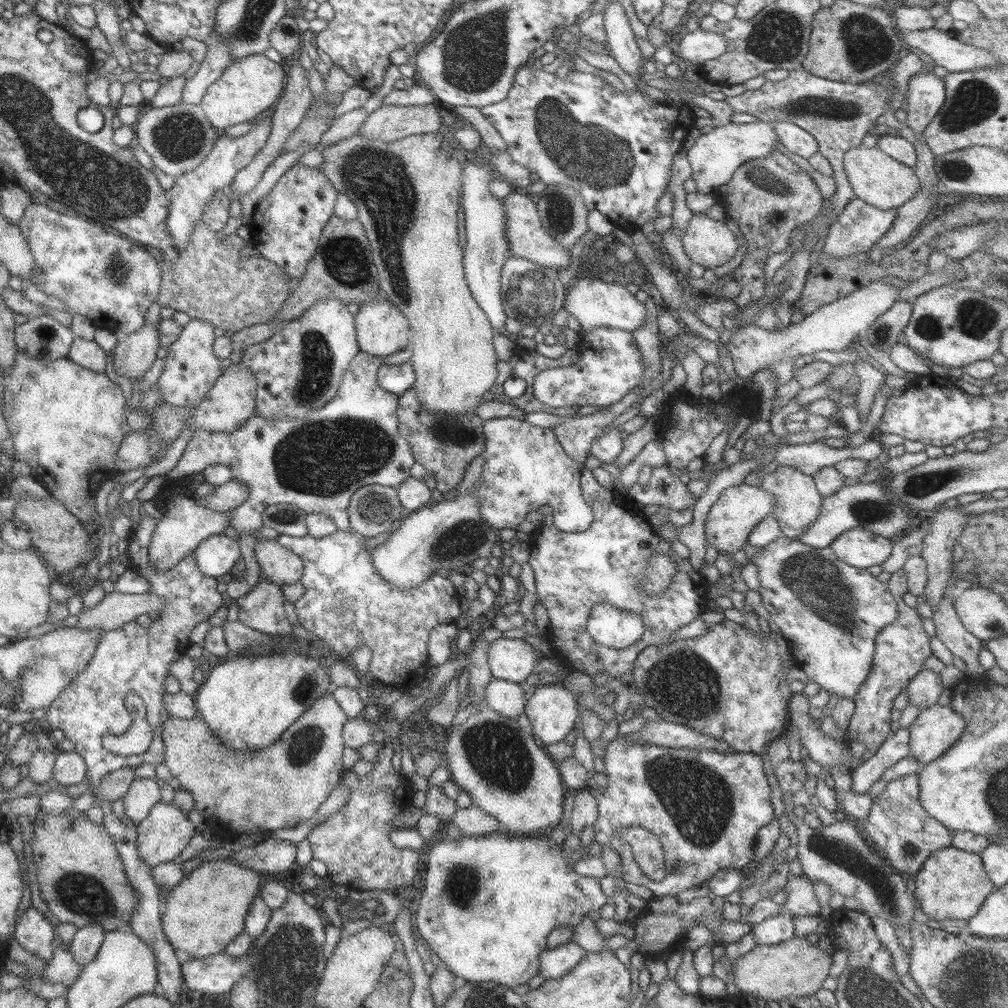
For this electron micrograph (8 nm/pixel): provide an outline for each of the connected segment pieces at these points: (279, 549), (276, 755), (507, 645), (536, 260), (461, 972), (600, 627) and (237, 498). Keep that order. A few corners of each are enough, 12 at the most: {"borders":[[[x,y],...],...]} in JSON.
{"borders":[[[276,540],[257,541],[254,560],[265,580],[298,582],[301,560]],[[329,692],[263,749],[199,716],[161,726],[167,766],[204,818],[309,820],[345,772]],[[493,638],[492,677],[523,685],[536,665],[523,640]],[[501,198],[509,256],[563,270],[570,252],[541,225],[536,203]],[[543,835],[431,846],[416,937],[514,990],[609,900]],[[593,605],[587,635],[622,650],[644,632],[635,613]],[[239,481],[220,484],[197,500],[214,512],[231,512],[247,497]]]}

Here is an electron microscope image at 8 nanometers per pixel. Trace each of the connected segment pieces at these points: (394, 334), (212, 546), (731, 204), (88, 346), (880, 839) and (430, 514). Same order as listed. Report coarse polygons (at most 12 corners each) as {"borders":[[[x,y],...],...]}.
{"borders":[[[382,296],[354,314],[359,351],[408,345],[408,322]],[[222,533],[192,551],[204,576],[218,580],[240,566],[236,539]],[[776,150],[725,183],[724,214],[747,245],[731,301],[763,295],[766,258],[823,199]],[[74,336],[65,357],[93,372],[109,373],[109,353]],[[918,772],[895,777],[859,826],[912,877],[950,831],[921,808]],[[471,487],[407,512],[371,565],[395,589],[491,557]]]}

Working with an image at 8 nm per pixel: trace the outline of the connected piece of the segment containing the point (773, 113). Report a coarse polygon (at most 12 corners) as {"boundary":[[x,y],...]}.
{"boundary":[[801,68],[725,102],[809,132],[832,169],[831,218],[853,193],[842,168],[897,88]]}

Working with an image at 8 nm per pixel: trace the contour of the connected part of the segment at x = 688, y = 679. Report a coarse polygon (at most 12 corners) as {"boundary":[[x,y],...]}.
{"boundary":[[728,619],[637,653],[665,722],[767,750],[788,727],[782,637]]}

